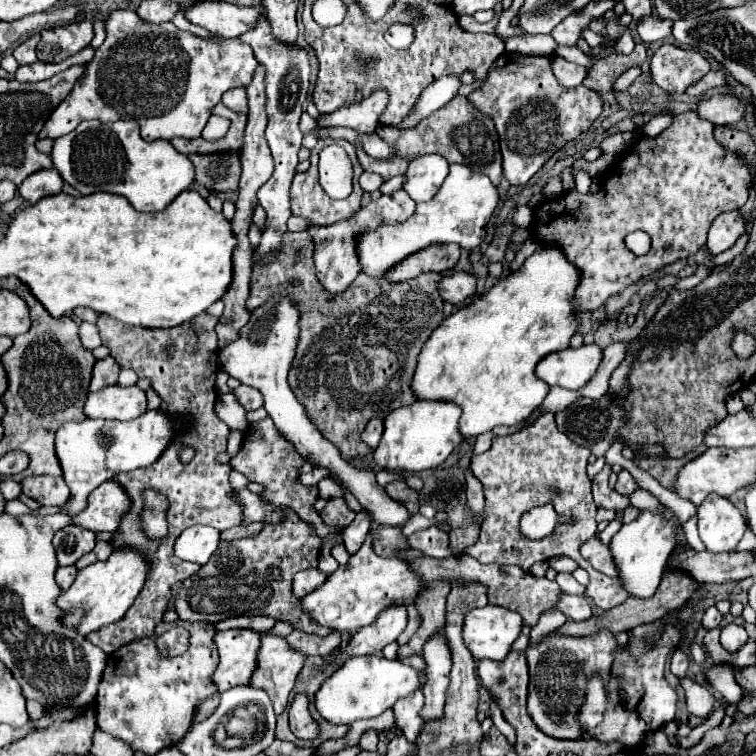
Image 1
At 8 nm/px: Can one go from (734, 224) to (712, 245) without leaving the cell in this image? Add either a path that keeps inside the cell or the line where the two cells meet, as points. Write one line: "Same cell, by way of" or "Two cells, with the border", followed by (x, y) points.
Same cell, by way of (727, 236)

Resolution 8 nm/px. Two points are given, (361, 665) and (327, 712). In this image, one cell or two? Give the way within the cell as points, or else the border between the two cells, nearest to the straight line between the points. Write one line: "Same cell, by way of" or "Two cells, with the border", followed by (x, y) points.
Same cell, by way of (345, 689)

